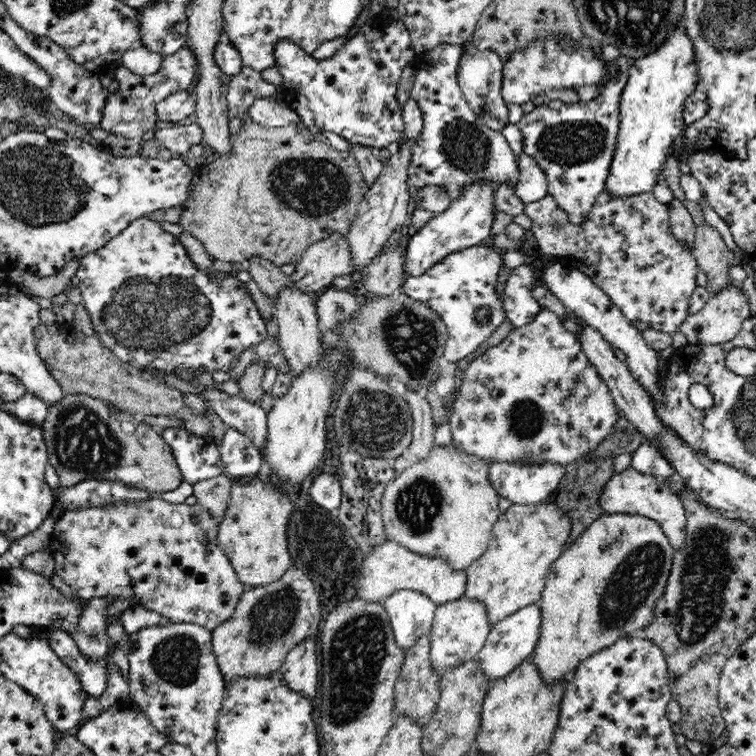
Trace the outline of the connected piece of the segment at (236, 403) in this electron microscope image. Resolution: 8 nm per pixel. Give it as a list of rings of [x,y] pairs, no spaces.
[[[204,388],[201,397],[218,414],[226,426],[234,427],[250,437],[258,450],[263,449],[267,437],[267,412],[258,404],[230,395],[218,389]]]

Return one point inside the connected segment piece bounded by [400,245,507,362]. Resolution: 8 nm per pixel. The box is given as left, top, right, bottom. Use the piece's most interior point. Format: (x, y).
(455, 287)

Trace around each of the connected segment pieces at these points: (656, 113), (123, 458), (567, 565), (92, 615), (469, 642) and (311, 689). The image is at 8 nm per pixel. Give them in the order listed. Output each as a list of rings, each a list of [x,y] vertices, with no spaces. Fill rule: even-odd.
[[[685,20],[669,31],[666,41],[654,53],[632,61],[628,81],[620,96],[618,142],[605,182],[612,195],[652,192],[666,157],[673,151],[676,138],[686,129],[683,110],[686,100],[698,90],[700,70],[697,50],[687,36]]]
[[[76,393],[76,394],[64,394],[63,398],[58,403],[49,407],[47,411],[46,420],[42,424],[43,440],[47,445],[47,462],[50,463],[59,476],[60,485],[62,490],[72,487],[74,484],[80,483],[83,480],[119,480],[121,484],[124,484],[126,488],[145,489],[148,492],[169,492],[180,488],[180,484],[184,483],[183,474],[175,461],[175,457],[171,452],[171,445],[168,445],[161,433],[151,428],[150,425],[142,422],[138,416],[129,413],[128,411],[119,411],[118,409],[110,406],[106,401],[92,397],[92,395]]]
[[[604,513],[603,516],[600,516],[585,532],[582,532],[580,537],[576,538],[572,544],[568,545],[563,554],[553,563],[551,571],[547,576],[547,586],[544,587],[543,595],[538,602],[539,607],[542,609],[543,627],[542,630],[540,630],[539,642],[531,658],[534,659],[534,663],[538,665],[542,677],[544,677],[546,681],[557,680],[557,678],[562,675],[564,675],[566,679],[569,679],[577,669],[580,661],[588,656],[592,656],[593,653],[600,652],[600,649],[606,648],[616,640],[620,640],[621,637],[626,637],[635,630],[646,628],[654,618],[652,612],[653,606],[664,592],[669,572],[673,566],[675,552],[676,550],[672,547],[671,541],[667,538],[667,534],[663,532],[660,525],[650,518],[632,513]]]
[[[102,596],[102,598],[92,598],[88,600],[87,606],[82,610],[82,616],[80,624],[76,628],[76,634],[74,634],[73,640],[77,644],[79,651],[92,660],[100,660],[104,656],[108,655],[108,642],[109,637],[107,636],[107,619],[106,619],[106,607],[116,600],[116,596]]]
[[[462,596],[458,600],[439,605],[432,622],[431,633],[428,635],[433,669],[440,674],[449,665],[460,665],[478,658],[491,628],[491,620],[487,616],[486,605],[482,600]]]
[[[313,638],[296,644],[286,654],[286,658],[279,668],[288,687],[312,697],[316,694],[319,672],[314,642],[315,639]]]

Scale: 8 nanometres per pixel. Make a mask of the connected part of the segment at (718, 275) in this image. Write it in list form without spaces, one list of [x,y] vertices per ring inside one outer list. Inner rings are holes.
[[[705,223],[702,226],[696,226],[694,235],[696,235],[696,238],[694,238],[692,252],[699,268],[705,272],[708,280],[704,288],[714,295],[720,292],[722,288],[726,288],[728,284],[736,286],[736,282],[732,282],[728,273],[730,268],[728,262],[730,262],[732,255],[720,233],[711,225]]]

